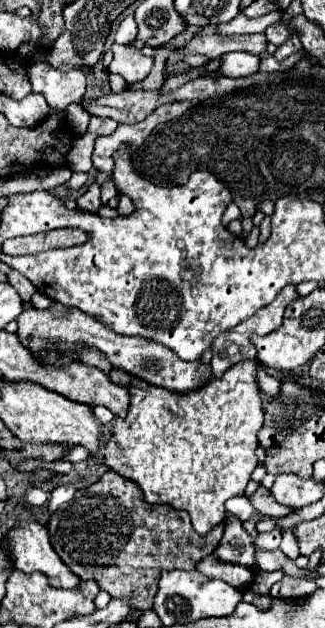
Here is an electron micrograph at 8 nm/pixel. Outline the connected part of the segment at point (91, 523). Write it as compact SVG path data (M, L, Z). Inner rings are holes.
M108 470L96 484L76 490L74 498L58 508L58 512L52 516L52 522L48 524L48 534L52 548L76 576L80 576L82 580L94 578L100 588L106 590L112 598L134 596L132 606L136 610L146 610L152 608L154 594L158 590L158 574L162 572L162 560L168 558L170 568L194 568L220 544L220 538L224 534L224 522L214 526L208 534L196 534L196 530L192 530L188 514L184 514L182 510L172 510L172 506L148 506L136 482Z

